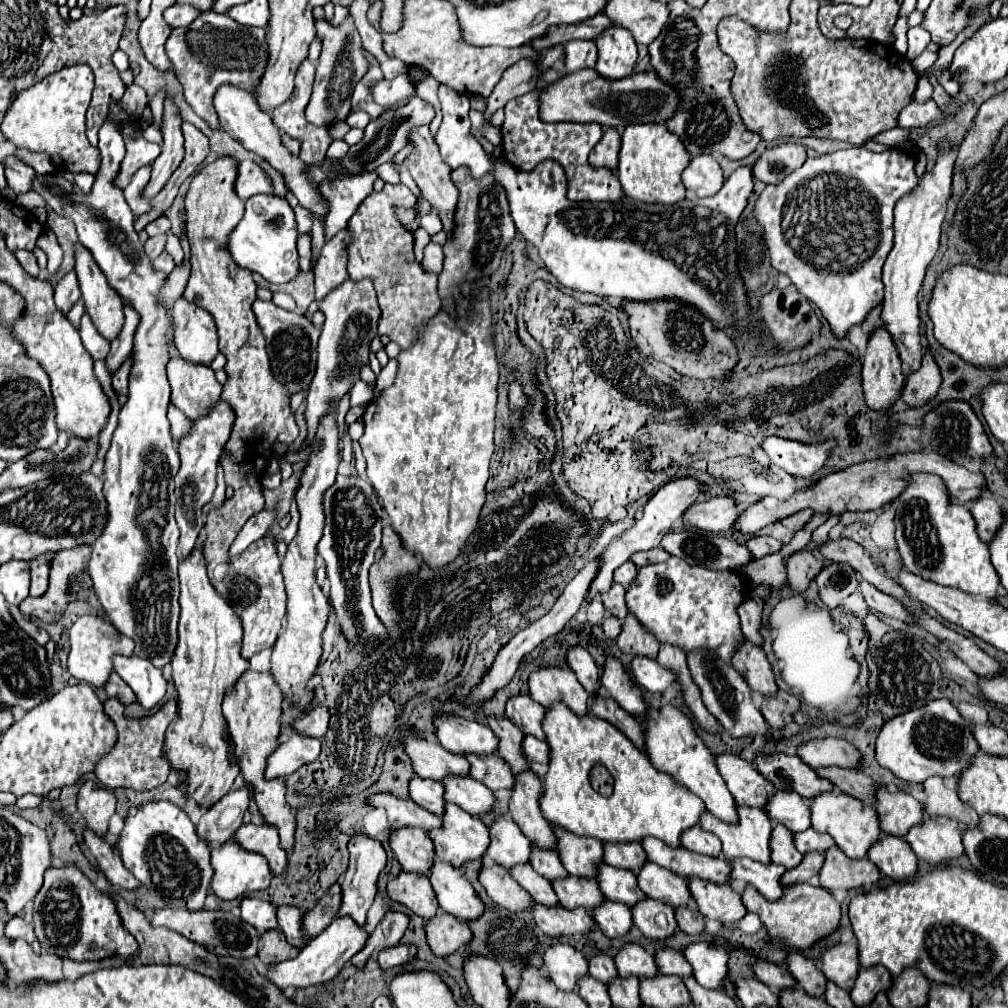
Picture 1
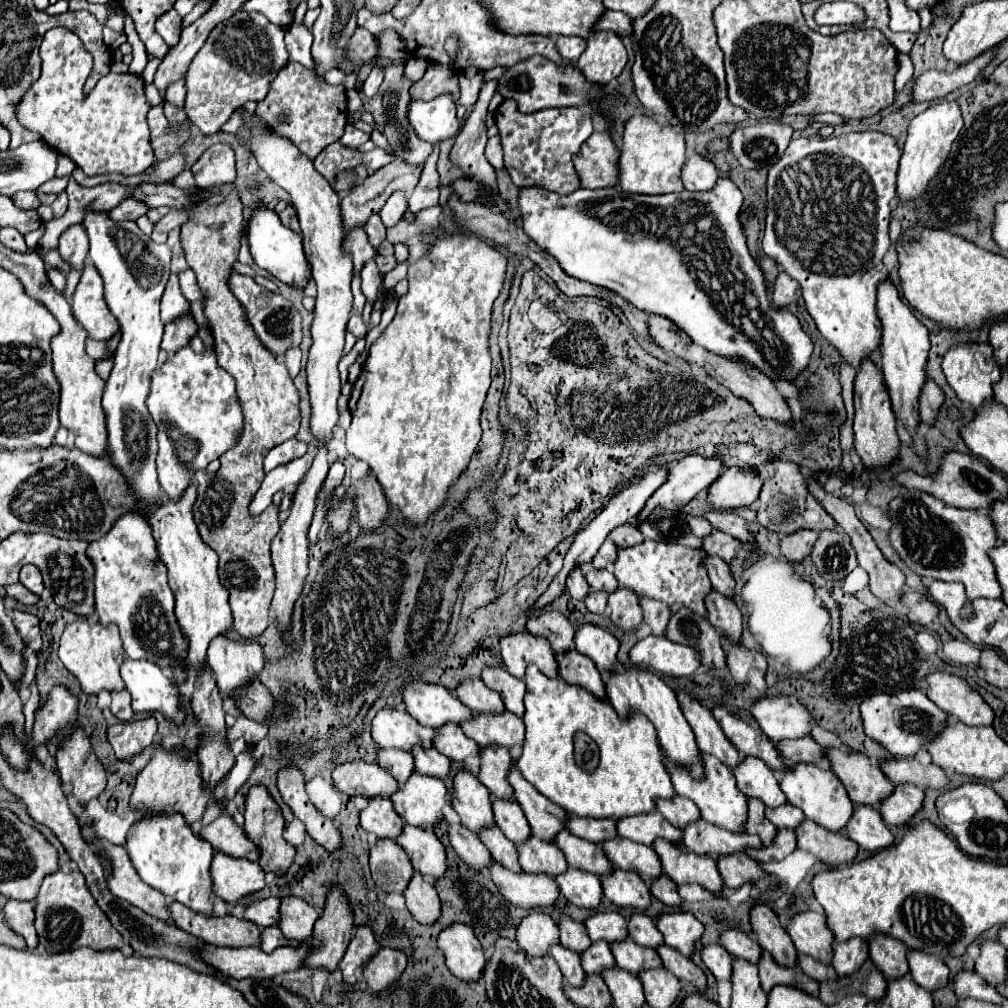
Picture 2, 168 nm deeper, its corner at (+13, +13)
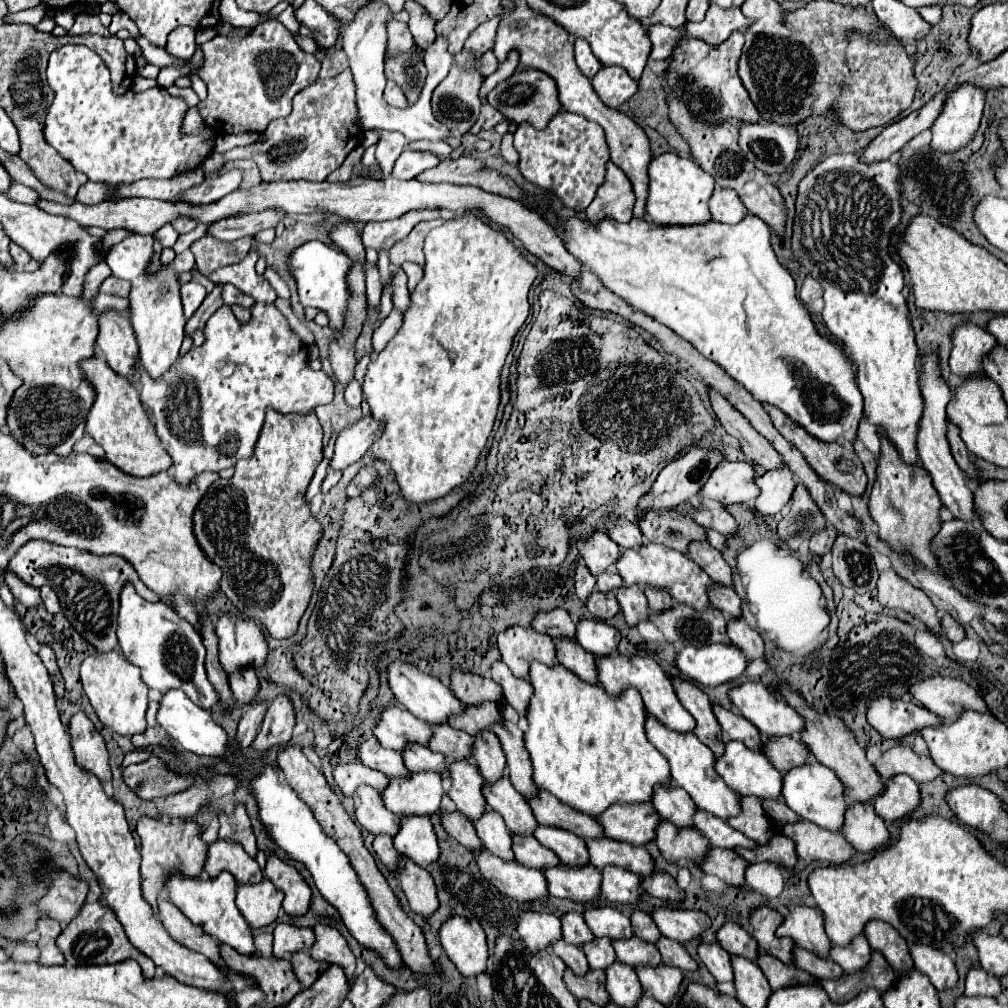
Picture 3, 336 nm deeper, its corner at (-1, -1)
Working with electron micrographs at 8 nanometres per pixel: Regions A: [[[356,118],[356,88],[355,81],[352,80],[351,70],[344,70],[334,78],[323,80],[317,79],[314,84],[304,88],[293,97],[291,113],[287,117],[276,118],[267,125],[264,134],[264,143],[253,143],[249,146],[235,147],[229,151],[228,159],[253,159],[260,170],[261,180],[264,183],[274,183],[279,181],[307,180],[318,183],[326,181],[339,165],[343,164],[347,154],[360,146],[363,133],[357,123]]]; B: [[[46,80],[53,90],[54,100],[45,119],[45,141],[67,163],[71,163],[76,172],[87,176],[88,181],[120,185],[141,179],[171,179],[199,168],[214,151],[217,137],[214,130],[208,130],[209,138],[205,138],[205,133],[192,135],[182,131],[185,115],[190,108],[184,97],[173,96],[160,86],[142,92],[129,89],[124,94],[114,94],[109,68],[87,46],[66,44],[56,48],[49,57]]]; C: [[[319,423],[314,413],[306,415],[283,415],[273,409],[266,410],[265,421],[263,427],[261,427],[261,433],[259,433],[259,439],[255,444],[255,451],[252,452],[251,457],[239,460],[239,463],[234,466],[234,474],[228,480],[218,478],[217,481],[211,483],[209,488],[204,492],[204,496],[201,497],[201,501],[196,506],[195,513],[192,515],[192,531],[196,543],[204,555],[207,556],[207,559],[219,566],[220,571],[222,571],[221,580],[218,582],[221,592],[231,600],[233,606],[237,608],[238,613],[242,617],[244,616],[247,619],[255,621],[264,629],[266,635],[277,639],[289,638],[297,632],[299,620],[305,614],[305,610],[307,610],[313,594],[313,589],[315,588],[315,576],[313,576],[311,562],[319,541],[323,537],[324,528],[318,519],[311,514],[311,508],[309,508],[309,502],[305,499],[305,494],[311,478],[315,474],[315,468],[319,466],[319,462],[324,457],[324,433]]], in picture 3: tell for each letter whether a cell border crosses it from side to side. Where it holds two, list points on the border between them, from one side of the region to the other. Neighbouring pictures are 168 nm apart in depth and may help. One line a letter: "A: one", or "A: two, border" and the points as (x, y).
A: one
B: one
C: one

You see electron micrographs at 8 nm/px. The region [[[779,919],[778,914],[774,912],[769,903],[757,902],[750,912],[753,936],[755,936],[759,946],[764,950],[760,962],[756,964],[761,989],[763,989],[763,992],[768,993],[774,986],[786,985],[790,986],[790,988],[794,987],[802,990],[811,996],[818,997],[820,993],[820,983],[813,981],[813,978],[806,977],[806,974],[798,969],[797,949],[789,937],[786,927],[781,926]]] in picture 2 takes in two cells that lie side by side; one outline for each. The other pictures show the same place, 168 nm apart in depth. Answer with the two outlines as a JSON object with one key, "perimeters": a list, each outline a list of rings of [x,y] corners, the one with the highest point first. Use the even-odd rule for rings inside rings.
{"perimeters":[[[[757,902],[750,912],[753,936],[778,965],[798,969],[797,949],[779,919],[771,904]]],[[[764,951],[758,967],[760,986],[763,992],[770,992],[774,986],[786,985],[794,987],[811,996],[818,997],[820,993],[820,983],[813,981],[813,978],[806,977],[800,969],[788,968],[774,962],[771,954]]]]}

